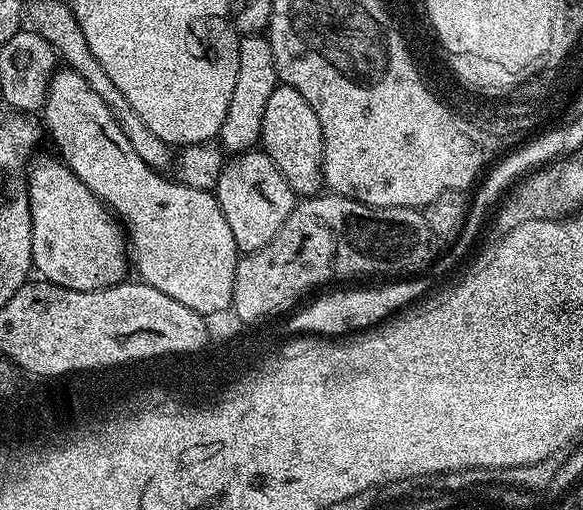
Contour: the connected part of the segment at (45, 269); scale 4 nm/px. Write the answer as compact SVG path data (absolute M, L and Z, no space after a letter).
M57 157L54 158L38 160L36 158L28 170L34 270L42 273L39 275L45 281L69 290L103 290L109 286L115 286L118 282L127 281L127 235L116 225L107 207L98 201L95 194L87 190L82 181L66 167L66 163Z

